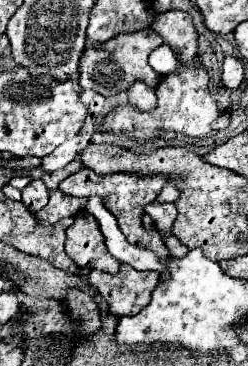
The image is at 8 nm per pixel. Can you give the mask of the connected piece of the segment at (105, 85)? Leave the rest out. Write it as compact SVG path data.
M147 27L137 33L125 33L125 35L121 33L101 45L85 47L85 55L81 55L81 65L79 65L79 85L83 89L97 91L103 97L111 97L121 91L127 91L129 85L137 79L145 81L149 87L157 87L159 75L149 67L147 57L161 44L163 44L163 37L157 35L151 27Z

